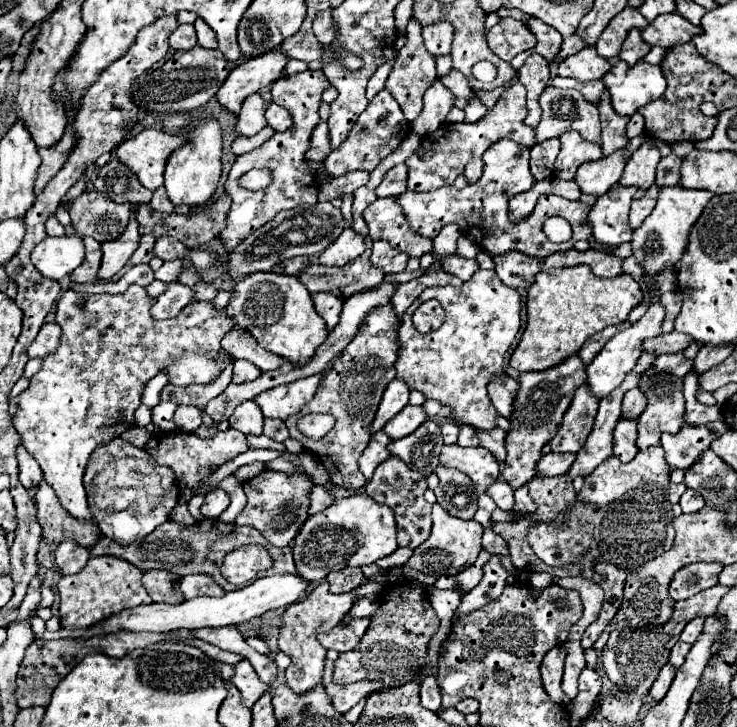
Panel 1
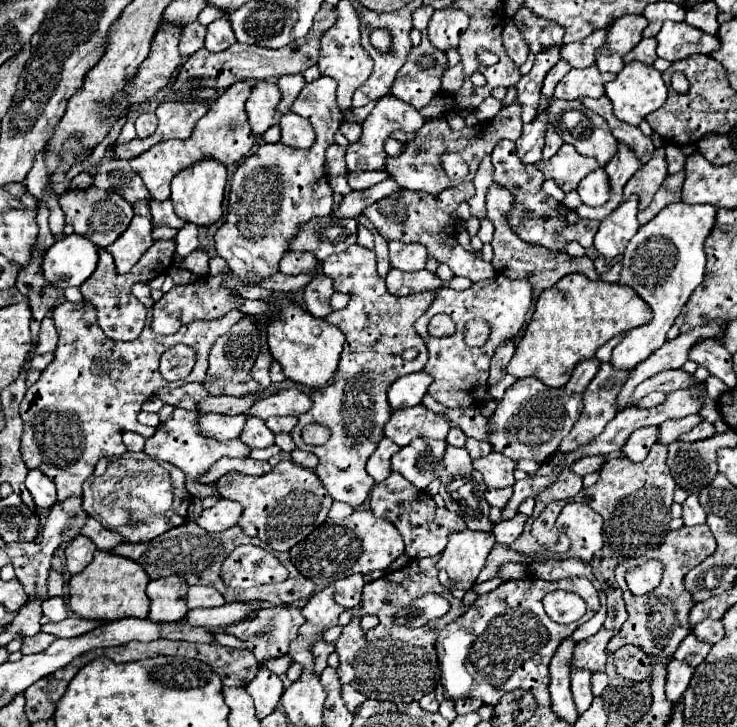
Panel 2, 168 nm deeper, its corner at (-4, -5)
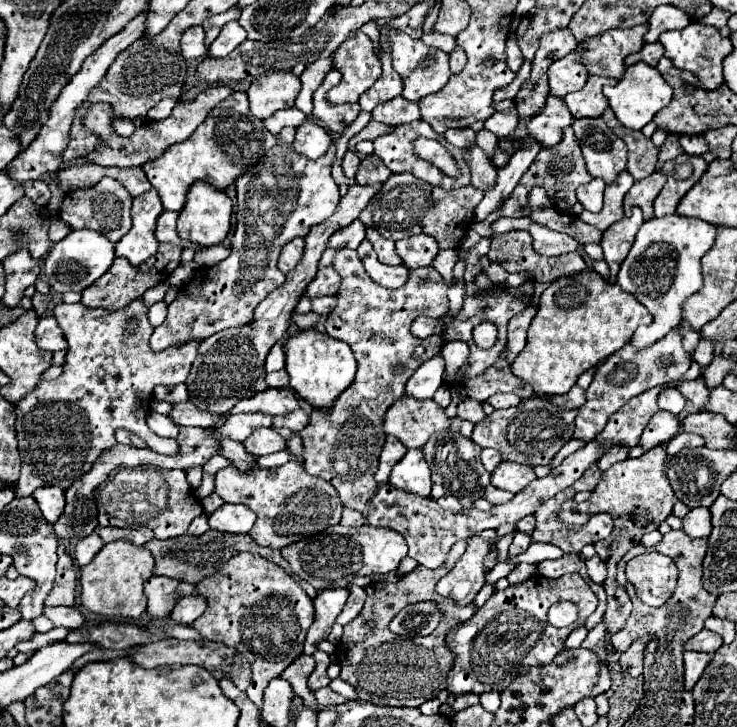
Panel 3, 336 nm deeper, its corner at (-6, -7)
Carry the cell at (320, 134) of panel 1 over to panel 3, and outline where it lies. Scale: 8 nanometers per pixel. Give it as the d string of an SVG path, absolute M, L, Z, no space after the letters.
M348 150L348 152L344 154L344 158L342 158L342 170L344 170L344 176L346 176L346 178L354 178L354 174L356 174L356 170L358 170L358 164L360 164L358 154L352 152L352 150Z

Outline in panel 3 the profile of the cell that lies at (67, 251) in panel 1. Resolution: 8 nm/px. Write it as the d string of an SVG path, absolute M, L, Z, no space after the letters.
M72 230L64 240L56 242L44 264L44 276L52 290L64 294L64 292L82 292L86 290L94 280L98 280L114 260L114 244L102 238L102 234L94 230Z

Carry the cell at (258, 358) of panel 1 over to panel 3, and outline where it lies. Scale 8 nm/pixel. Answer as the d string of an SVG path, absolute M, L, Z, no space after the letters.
M278 370L274 374L266 374L266 384L270 388L286 388L288 386L288 374L286 374L286 370Z

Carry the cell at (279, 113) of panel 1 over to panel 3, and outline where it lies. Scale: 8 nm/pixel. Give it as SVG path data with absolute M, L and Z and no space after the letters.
M304 120L298 128L296 128L296 138L292 142L292 148L298 154L304 154L312 160L320 158L330 146L330 134L326 130L322 130L318 124Z

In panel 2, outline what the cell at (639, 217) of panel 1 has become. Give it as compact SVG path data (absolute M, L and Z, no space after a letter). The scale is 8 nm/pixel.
M684 170L678 172L678 174L670 174L670 176L664 180L664 184L660 186L660 190L654 194L652 204L650 204L646 210L640 210L640 212L638 212L638 222L640 222L640 224L646 224L646 222L650 222L664 206L668 206L668 204L672 204L672 202L678 202L678 200L680 200L682 184L684 184Z

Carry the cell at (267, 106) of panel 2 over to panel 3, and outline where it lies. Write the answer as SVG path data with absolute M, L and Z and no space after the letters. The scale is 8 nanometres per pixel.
M272 72L256 78L248 88L250 112L266 120L282 108L294 106L296 94L300 92L300 80L292 72Z

